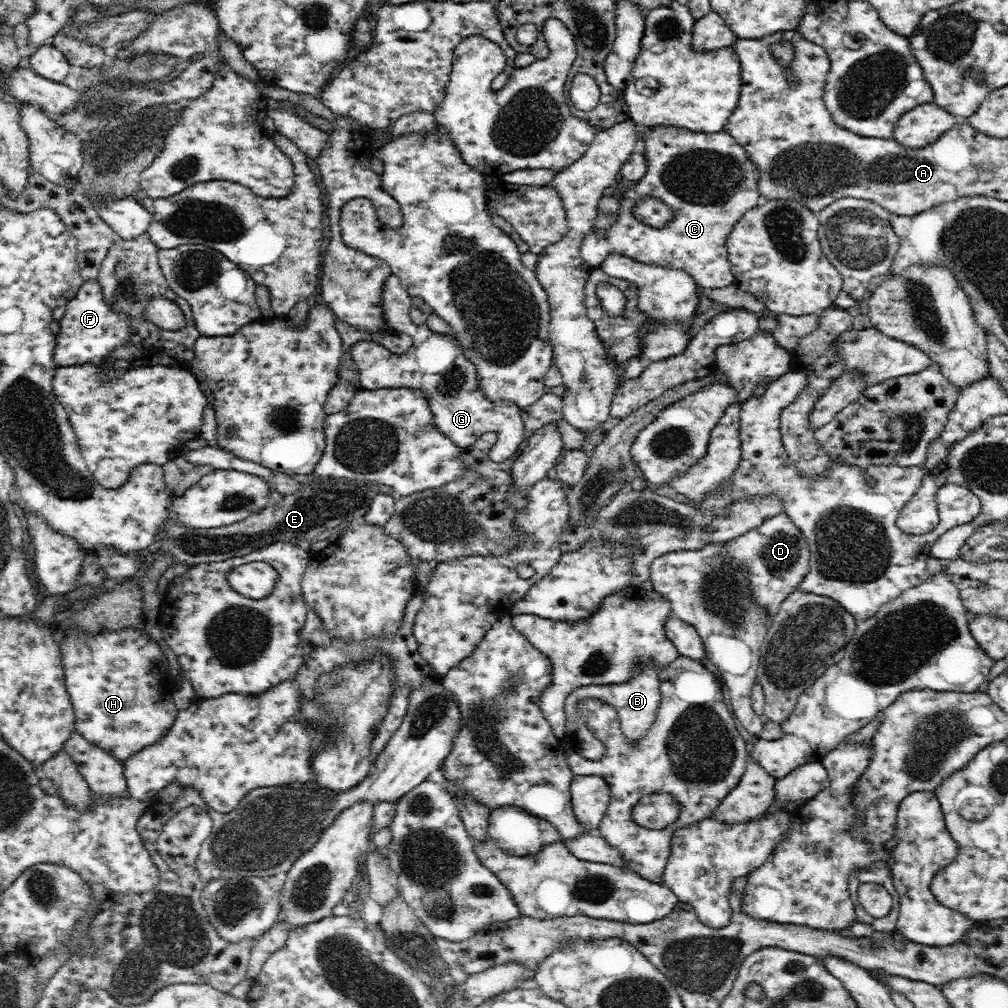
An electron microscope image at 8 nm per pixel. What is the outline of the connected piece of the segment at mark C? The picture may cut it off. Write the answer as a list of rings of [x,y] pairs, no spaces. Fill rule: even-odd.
[[[642,126],[645,136],[642,138],[647,172],[637,184],[620,200],[615,224],[606,231],[594,228],[582,242],[580,254],[589,265],[597,268],[612,253],[630,257],[644,264],[656,264],[673,269],[682,269],[694,277],[697,286],[703,288],[724,288],[735,283],[731,271],[727,241],[738,220],[758,204],[758,173],[756,166],[747,158],[746,150],[728,133],[722,130],[716,133],[704,133],[674,126]],[[646,196],[661,200],[673,212],[673,219],[666,228],[653,228],[636,219],[632,213],[634,204]]]

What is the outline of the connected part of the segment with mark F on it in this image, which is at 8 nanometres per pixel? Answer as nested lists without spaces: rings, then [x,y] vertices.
[[[98,279],[84,281],[59,320],[60,331],[56,334],[53,361],[56,367],[90,363],[108,356],[114,348],[130,344],[130,319],[120,311],[112,310],[102,295]]]

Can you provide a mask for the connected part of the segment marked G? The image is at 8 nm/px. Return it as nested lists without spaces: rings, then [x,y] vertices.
[[[391,274],[382,291],[383,317],[388,326],[412,337],[412,347],[404,354],[391,353],[375,340],[360,341],[351,348],[352,360],[360,384],[368,390],[381,388],[422,389],[434,417],[434,427],[460,448],[472,446],[485,432],[496,432],[498,454],[490,452],[494,462],[504,462],[521,447],[524,423],[521,408],[509,400],[490,400],[481,391],[478,369],[464,356],[462,345],[453,335],[436,333],[427,323],[416,325],[410,319],[411,296],[400,279]]]

